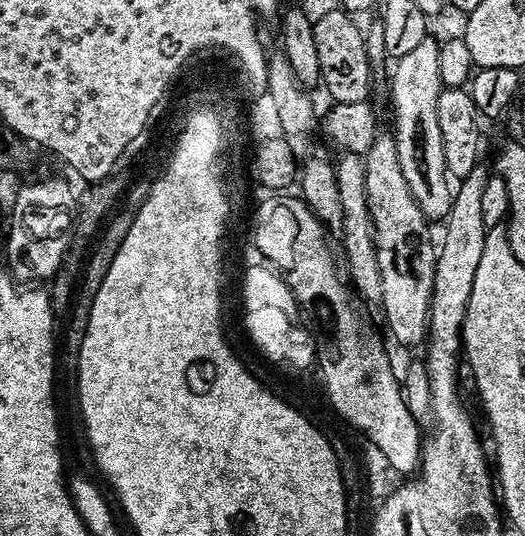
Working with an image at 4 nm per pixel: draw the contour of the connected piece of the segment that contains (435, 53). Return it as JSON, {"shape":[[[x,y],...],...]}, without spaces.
{"shape":[[[434,36],[420,40],[420,45],[412,48],[408,56],[393,63],[394,71],[390,74],[390,102],[394,105],[392,135],[400,171],[416,204],[430,220],[445,219],[450,212],[452,197],[452,186],[449,186],[451,183],[444,164],[444,144],[440,144],[440,128],[436,124],[436,100],[444,89],[440,80],[439,45],[439,39]]]}

